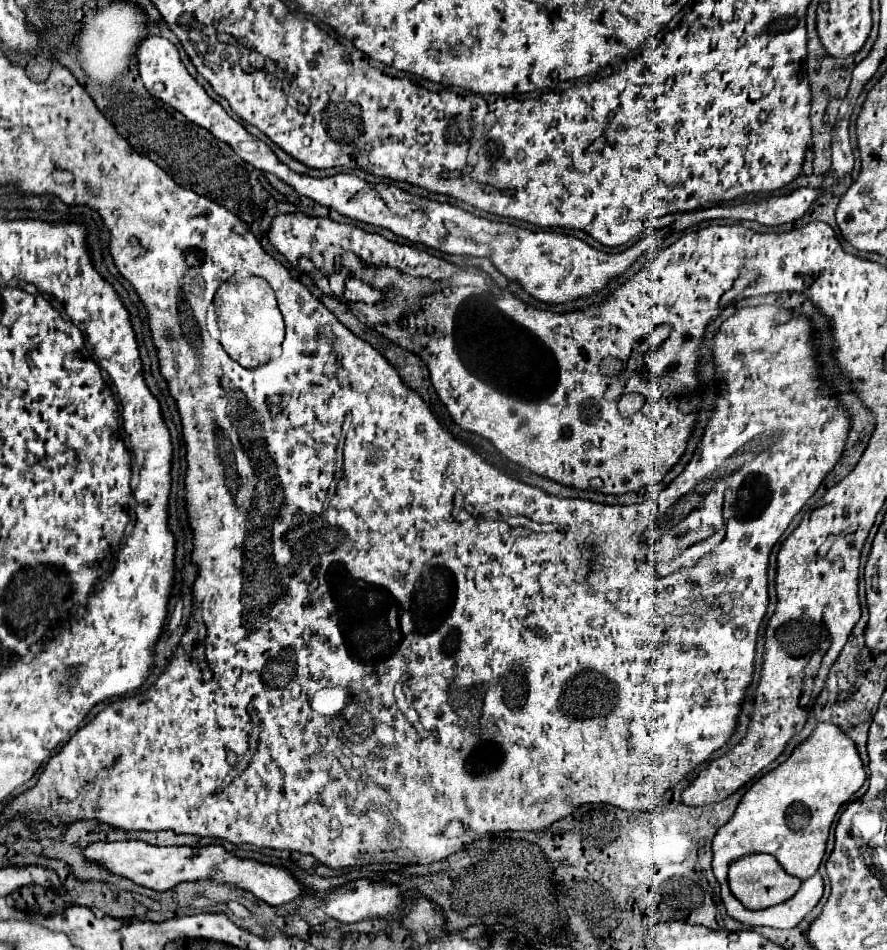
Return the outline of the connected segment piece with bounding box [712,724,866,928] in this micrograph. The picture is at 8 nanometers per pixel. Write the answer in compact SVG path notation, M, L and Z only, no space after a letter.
M818 724L814 732L798 744L792 754L774 770L756 780L742 796L734 816L716 832L712 840L712 870L720 882L722 902L732 918L748 926L794 928L810 910L748 910L730 892L726 882L728 864L756 852L772 854L786 872L810 878L826 850L828 830L838 808L864 784L866 772L856 744L834 724Z

